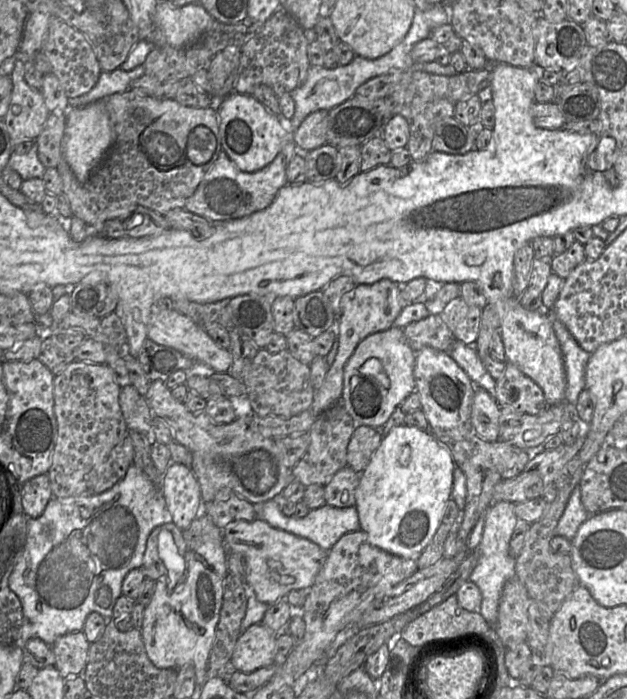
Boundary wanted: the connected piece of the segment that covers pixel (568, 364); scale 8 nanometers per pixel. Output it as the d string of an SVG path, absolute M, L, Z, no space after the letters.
M554 313L552 324L555 336L560 345L565 372L566 389L565 400L575 404L581 391L585 389L585 370L590 353L583 350L564 324L559 321Z

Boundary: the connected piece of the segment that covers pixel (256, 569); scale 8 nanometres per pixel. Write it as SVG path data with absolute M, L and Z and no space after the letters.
M257 517L252 521L232 521L220 529L228 551L243 557L246 583L259 601L269 605L285 599L292 590L309 589L328 552L306 538L276 529Z

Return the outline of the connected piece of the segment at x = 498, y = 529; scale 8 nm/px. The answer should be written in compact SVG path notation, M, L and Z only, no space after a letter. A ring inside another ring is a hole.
M498 501L491 504L485 514L485 524L479 545L479 559L470 574L470 580L475 583L482 594L481 615L488 623L495 626L498 618L498 608L505 583L516 576L516 558L509 552L509 543L520 520L515 514L516 503Z

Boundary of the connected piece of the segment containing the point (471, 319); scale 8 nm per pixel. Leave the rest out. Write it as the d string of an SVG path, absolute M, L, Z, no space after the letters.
M461 297L451 300L440 313L454 338L465 345L475 345L479 334L482 310L469 306Z

